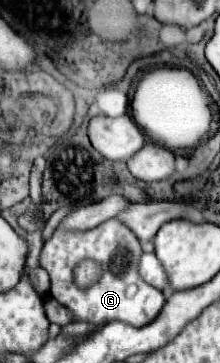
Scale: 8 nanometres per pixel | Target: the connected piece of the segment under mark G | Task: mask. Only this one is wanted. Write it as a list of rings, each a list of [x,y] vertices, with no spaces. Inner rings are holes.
[[[108,219],[90,231],[66,231],[56,229],[52,237],[44,243],[40,265],[48,271],[52,289],[50,295],[64,307],[68,307],[78,321],[102,323],[102,321],[124,321],[134,327],[148,325],[156,319],[166,299],[164,293],[148,285],[138,273],[138,259],[142,257],[142,247],[138,237],[120,221]],[[82,261],[94,261],[100,265],[102,273],[90,287],[78,287],[74,283],[74,269]]]

